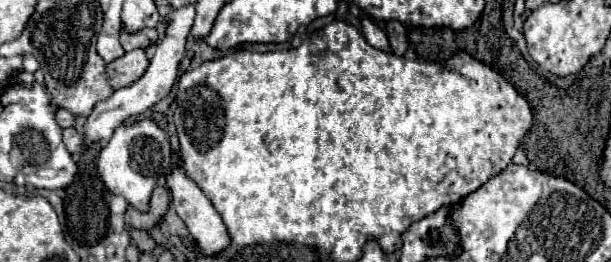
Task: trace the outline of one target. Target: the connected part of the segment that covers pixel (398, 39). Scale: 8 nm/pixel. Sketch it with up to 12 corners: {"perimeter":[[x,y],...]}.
{"perimeter":[[391,20],[385,32],[391,50],[399,56],[407,50],[407,30],[401,22]]}

